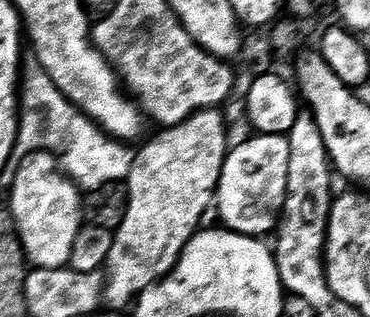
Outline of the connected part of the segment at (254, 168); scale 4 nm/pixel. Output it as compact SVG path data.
M257 134L232 147L217 181L215 214L222 218L224 229L250 236L272 235L285 209L287 172L291 160L289 139L283 134Z

